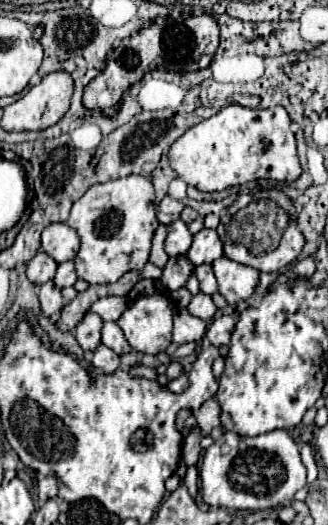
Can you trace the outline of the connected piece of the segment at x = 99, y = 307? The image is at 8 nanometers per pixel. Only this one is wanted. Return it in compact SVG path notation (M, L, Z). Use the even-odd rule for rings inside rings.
M102 297L102 301L96 301L92 305L92 311L98 313L104 321L118 321L126 307L128 301L124 297Z

